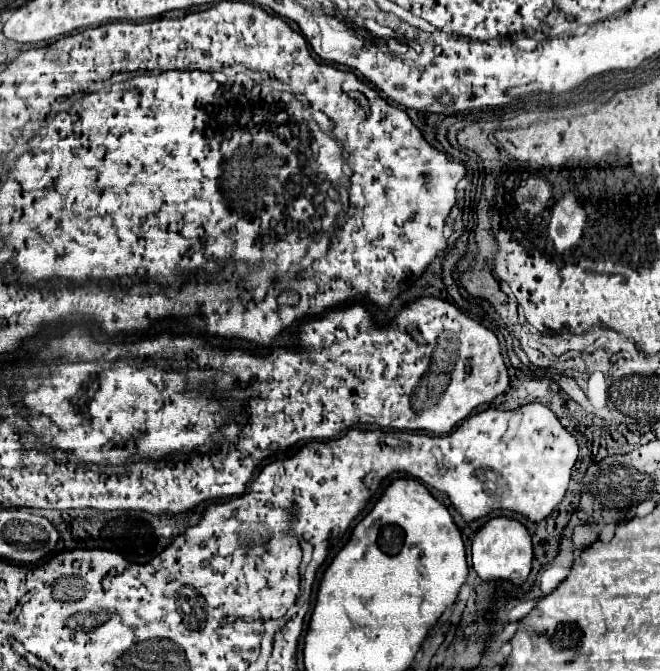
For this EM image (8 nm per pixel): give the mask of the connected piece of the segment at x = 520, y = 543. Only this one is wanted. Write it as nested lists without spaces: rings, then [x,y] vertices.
[[[499,516],[489,520],[473,538],[473,568],[485,582],[501,582],[507,580],[515,586],[521,586],[529,572],[533,560],[533,544],[527,528],[511,518]]]

